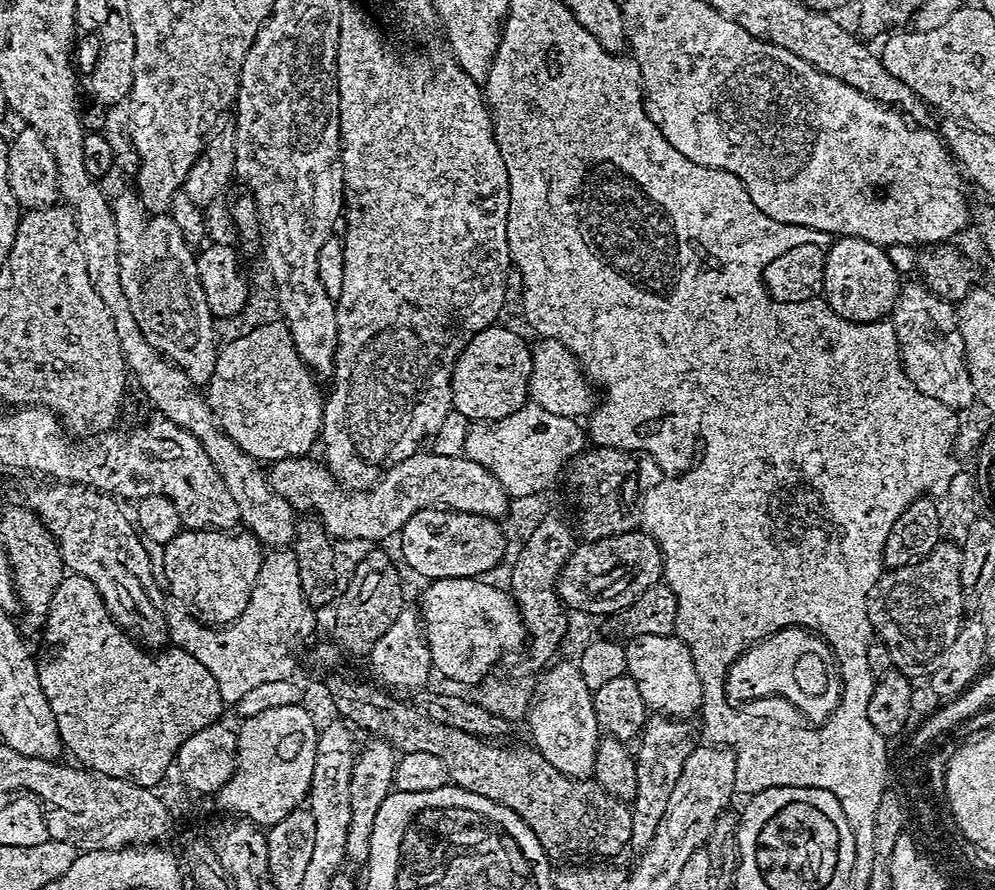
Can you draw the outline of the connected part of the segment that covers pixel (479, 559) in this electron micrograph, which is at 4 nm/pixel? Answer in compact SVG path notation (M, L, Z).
M421 510L416 513L413 519L410 519L406 525L406 533L408 532L408 545L404 548L404 560L417 572L420 576L425 576L425 581L431 582L436 580L446 580L448 578L473 578L483 577L484 572L488 572L491 568L496 568L500 564L500 559L504 556L504 551L507 550L508 544L504 541L504 532L499 528L500 525L495 519L488 519L487 516L476 516L473 512L455 512L449 510Z

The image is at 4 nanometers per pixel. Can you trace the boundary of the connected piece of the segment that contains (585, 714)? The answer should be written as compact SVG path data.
M573 661L559 662L545 671L542 696L531 705L526 722L530 724L533 747L546 758L550 767L580 780L595 771L602 729L593 706L593 691L587 686L579 665Z

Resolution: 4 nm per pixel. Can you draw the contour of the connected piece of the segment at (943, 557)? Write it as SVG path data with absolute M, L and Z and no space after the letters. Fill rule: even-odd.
M942 542L924 560L908 568L897 568L891 573L892 580L885 579L874 603L870 608L872 626L877 637L884 639L888 647L888 656L897 673L909 678L923 676L928 678L932 672L944 664L948 651L954 647L960 629L965 627L964 594L966 587L962 584L960 571L962 570L964 549L953 542Z

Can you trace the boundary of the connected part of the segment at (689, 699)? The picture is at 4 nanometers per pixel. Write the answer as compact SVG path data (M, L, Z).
M642 635L625 643L628 674L638 682L649 711L664 718L686 718L703 707L703 688L685 639L677 635Z

